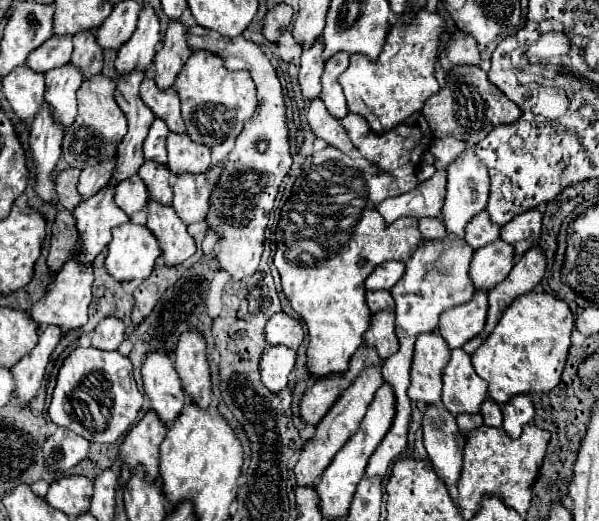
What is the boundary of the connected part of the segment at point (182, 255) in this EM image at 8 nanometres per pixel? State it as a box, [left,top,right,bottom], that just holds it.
[146,203,196,267]

